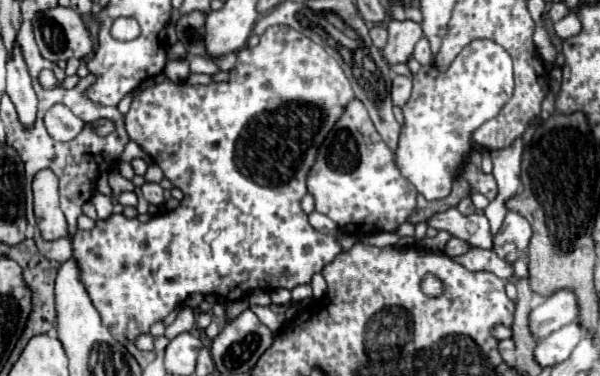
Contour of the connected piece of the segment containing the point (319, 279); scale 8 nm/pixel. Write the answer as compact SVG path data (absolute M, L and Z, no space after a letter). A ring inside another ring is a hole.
M321 273L313 276L311 281L311 287L314 298L320 298L325 295L327 290L327 283Z

